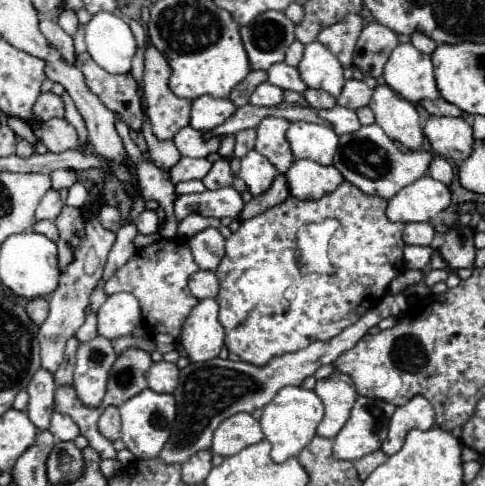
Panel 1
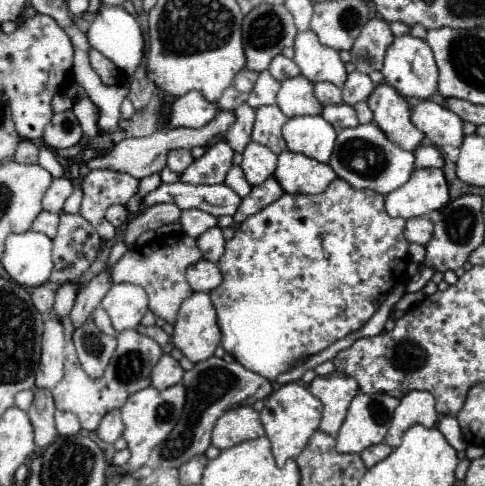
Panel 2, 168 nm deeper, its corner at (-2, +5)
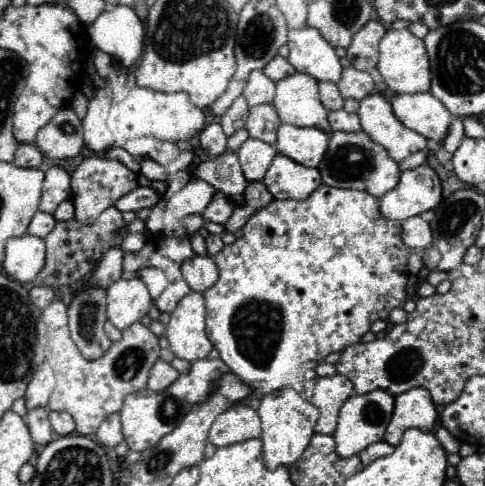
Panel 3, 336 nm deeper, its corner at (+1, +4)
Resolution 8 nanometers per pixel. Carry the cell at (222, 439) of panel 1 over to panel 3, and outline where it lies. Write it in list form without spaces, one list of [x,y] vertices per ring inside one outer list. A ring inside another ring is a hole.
[[[242,403],[220,413],[208,433],[208,441],[216,447],[226,447],[256,437],[260,437],[258,413]]]

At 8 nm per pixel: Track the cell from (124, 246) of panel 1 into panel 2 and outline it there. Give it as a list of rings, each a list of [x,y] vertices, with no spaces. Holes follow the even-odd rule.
[[[167,202],[167,204],[155,204],[151,208],[147,208],[145,212],[137,214],[127,230],[125,230],[125,244],[133,248],[135,240],[145,232],[145,230],[157,230],[165,224],[173,224],[173,222],[179,222],[179,216],[181,216],[181,208],[173,202]]]

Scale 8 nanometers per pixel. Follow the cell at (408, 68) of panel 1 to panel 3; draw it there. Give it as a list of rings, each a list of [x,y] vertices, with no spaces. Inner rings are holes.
[[[390,29],[378,45],[376,67],[372,71],[364,71],[364,73],[370,73],[370,77],[374,81],[372,93],[376,90],[377,82],[375,80],[378,79],[384,79],[386,87],[394,93],[424,93],[424,91],[430,91],[430,61],[428,61],[424,41],[414,37],[408,29],[400,29],[400,31]]]

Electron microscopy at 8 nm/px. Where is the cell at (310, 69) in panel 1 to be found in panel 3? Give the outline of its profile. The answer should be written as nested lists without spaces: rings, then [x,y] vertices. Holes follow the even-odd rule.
[[[292,29],[288,33],[288,49],[288,61],[294,65],[298,73],[308,73],[316,81],[340,81],[340,59],[334,47],[330,47],[316,29]]]

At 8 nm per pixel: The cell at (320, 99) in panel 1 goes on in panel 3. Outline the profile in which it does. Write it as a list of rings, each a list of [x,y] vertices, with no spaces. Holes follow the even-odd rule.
[[[320,83],[320,101],[322,105],[328,109],[328,111],[334,111],[334,109],[342,109],[344,105],[344,99],[340,97],[340,91],[334,83]]]

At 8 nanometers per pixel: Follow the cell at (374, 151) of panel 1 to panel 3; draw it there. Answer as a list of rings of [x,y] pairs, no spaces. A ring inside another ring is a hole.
[[[332,131],[330,135],[330,147],[320,163],[322,181],[330,187],[342,187],[342,189],[360,189],[368,191],[374,197],[382,197],[390,189],[394,189],[400,183],[400,165],[394,161],[388,151],[372,141],[364,131],[348,133],[348,131]]]

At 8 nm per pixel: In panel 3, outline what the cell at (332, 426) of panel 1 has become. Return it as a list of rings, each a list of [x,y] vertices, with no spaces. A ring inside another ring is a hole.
[[[344,375],[314,377],[304,383],[304,397],[320,409],[320,417],[314,427],[316,433],[332,435],[336,431],[340,407],[348,397],[352,397],[352,393],[354,393],[354,385]]]

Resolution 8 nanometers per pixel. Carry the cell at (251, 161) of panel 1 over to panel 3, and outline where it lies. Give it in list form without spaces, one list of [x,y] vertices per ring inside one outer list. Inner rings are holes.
[[[246,139],[238,151],[240,157],[240,165],[244,171],[246,181],[260,181],[264,179],[264,173],[268,171],[274,155],[276,155],[276,147],[268,145],[260,139]]]

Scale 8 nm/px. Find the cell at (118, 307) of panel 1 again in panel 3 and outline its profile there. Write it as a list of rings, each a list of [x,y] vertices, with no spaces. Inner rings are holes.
[[[120,279],[112,283],[106,293],[108,293],[106,311],[108,321],[120,331],[140,321],[152,305],[148,287],[140,279]]]

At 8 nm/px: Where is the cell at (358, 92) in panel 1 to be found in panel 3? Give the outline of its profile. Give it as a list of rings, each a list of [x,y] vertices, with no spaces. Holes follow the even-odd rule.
[[[348,67],[342,71],[342,79],[338,83],[338,89],[342,93],[344,99],[364,99],[366,95],[372,93],[374,89],[374,81],[370,77],[370,73],[364,73],[364,71],[358,71],[354,67]]]

